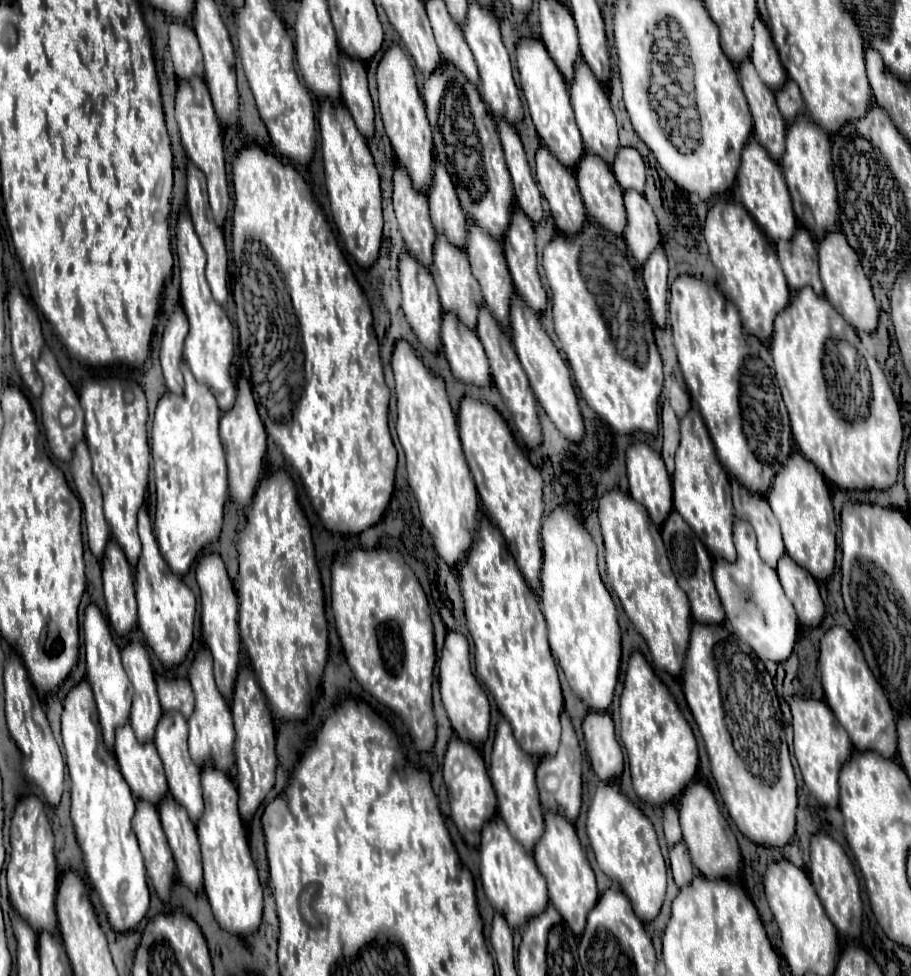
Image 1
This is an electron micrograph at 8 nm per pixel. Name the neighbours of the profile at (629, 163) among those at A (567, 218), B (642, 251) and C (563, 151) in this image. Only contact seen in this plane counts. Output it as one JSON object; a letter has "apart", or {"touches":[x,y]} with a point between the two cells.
{"A":"apart","B":{"touches":[634,190]},"C":"apart"}

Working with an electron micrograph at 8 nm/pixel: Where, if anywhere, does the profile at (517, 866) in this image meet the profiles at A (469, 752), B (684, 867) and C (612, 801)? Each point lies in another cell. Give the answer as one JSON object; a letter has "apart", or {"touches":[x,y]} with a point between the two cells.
{"A":{"touches":[482,828]},"B":"apart","C":"apart"}

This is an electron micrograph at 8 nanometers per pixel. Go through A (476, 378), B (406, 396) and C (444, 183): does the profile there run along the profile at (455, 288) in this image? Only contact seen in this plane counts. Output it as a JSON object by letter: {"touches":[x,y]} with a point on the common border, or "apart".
{"A":{"touches":[459,319]},"B":"apart","C":{"touches":[448,240]}}

